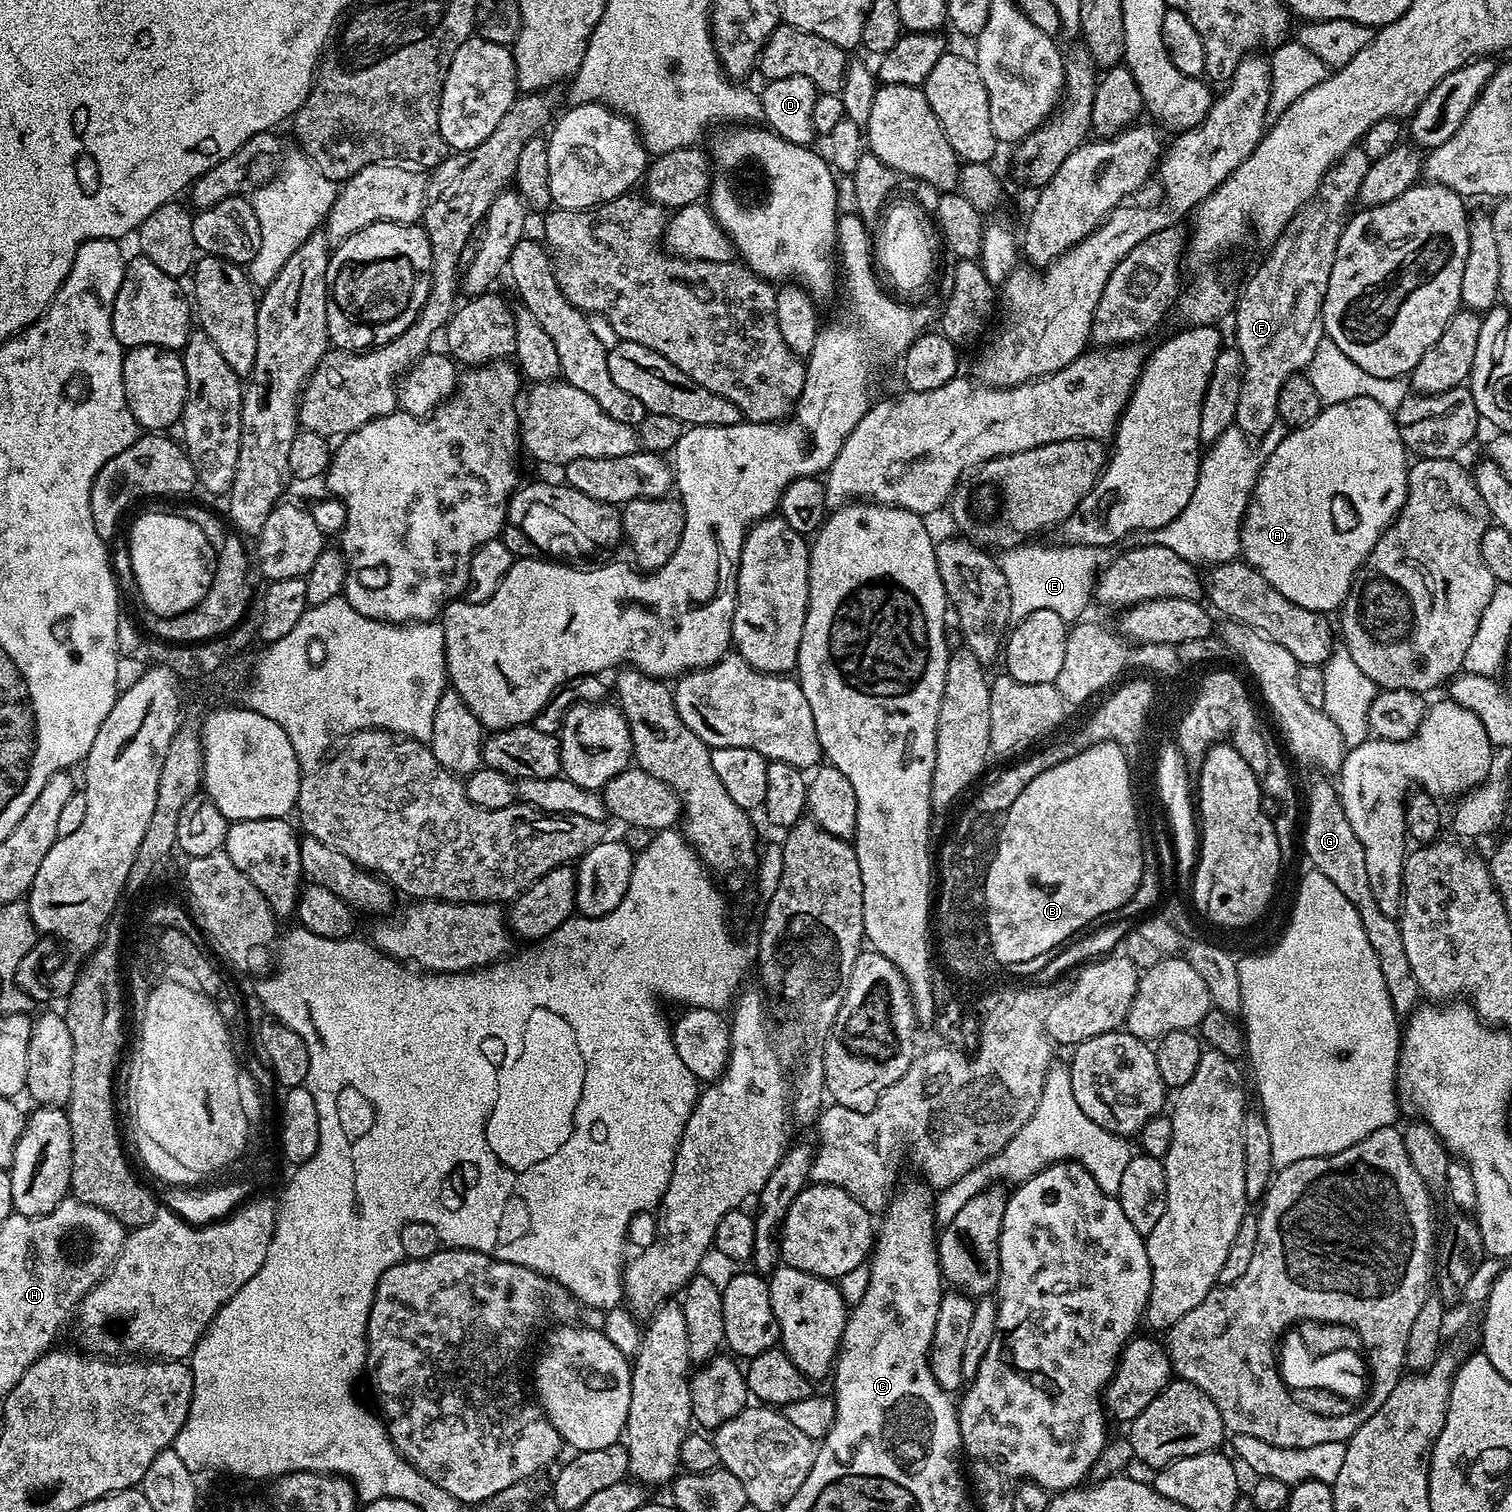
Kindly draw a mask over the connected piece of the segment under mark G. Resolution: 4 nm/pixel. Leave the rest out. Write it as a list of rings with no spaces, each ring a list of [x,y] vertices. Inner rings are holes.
[[[1320,778],[1324,780],[1316,781],[1308,790],[1308,798],[1304,804],[1304,819],[1302,822],[1303,828],[1300,832],[1300,846],[1304,848],[1304,852],[1307,858],[1310,860],[1311,864],[1309,864],[1315,871],[1318,871],[1326,876],[1326,878],[1330,879],[1330,882],[1334,883],[1334,886],[1337,886],[1338,890],[1342,891],[1342,894],[1346,896],[1346,898],[1350,899],[1351,904],[1354,906],[1354,910],[1358,910],[1358,918],[1362,918],[1362,928],[1366,930],[1366,938],[1370,941],[1371,948],[1374,949],[1374,954],[1378,958],[1378,966],[1382,970],[1382,978],[1386,978],[1386,990],[1390,993],[1390,1002],[1394,1006],[1394,1010],[1396,1011],[1397,1017],[1407,1018],[1412,1015],[1413,1012],[1416,1011],[1418,1005],[1422,1000],[1422,993],[1420,987],[1418,986],[1418,978],[1414,978],[1414,970],[1410,970],[1410,962],[1406,959],[1406,945],[1402,943],[1402,930],[1400,929],[1400,925],[1398,923],[1397,917],[1391,916],[1390,914],[1382,914],[1382,909],[1379,908],[1378,902],[1374,901],[1374,890],[1370,887],[1369,878],[1367,877],[1367,867],[1366,867],[1366,856],[1365,850],[1362,849],[1362,842],[1359,842],[1358,838],[1354,834],[1354,830],[1350,827],[1350,822],[1346,819],[1345,811],[1342,810],[1342,804],[1340,802],[1340,795],[1337,787],[1332,783],[1332,785],[1326,781],[1329,779]]]

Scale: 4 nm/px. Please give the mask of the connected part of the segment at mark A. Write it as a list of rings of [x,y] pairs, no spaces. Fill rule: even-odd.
[[[1350,398],[1341,404],[1330,404],[1321,407],[1318,418],[1314,418],[1306,426],[1293,428],[1276,444],[1276,449],[1269,454],[1268,460],[1263,461],[1260,469],[1260,476],[1256,480],[1256,485],[1252,491],[1252,501],[1248,503],[1248,509],[1242,522],[1240,531],[1240,556],[1244,563],[1249,564],[1282,598],[1290,598],[1298,606],[1306,606],[1306,610],[1332,614],[1343,604],[1348,592],[1352,589],[1352,581],[1357,572],[1359,572],[1364,559],[1371,554],[1378,538],[1390,527],[1392,521],[1402,510],[1406,502],[1408,493],[1408,469],[1410,467],[1410,453],[1402,442],[1402,434],[1398,434],[1396,417],[1389,409],[1378,406],[1374,398]]]

